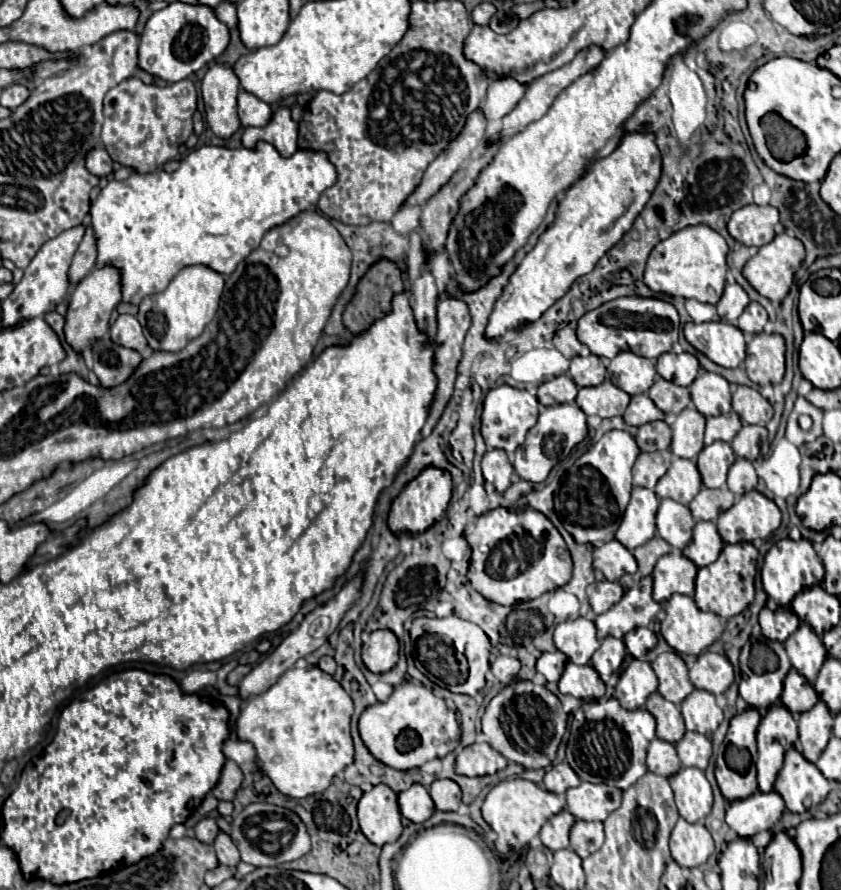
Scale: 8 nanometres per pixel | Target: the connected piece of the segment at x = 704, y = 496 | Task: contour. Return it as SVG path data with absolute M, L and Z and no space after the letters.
M702 484L696 498L690 502L690 512L694 520L716 520L724 510L728 510L734 504L734 494L724 484L722 488L706 488Z

